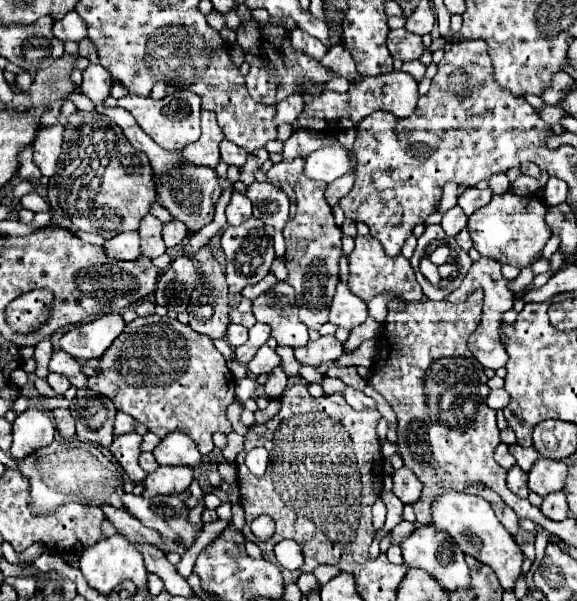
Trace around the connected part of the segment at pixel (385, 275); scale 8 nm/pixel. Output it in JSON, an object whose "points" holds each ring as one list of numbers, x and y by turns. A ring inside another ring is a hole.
{"points":[[356,235,354,241,356,241,356,247,350,255,350,281,348,281,348,287,354,295,358,295,366,303,382,291,394,291,394,293,402,295,406,301,420,301,424,297,424,293,414,277,414,269,406,257,402,257,402,255,398,255,394,259,386,257,380,241,372,235,368,235,368,237]]}

